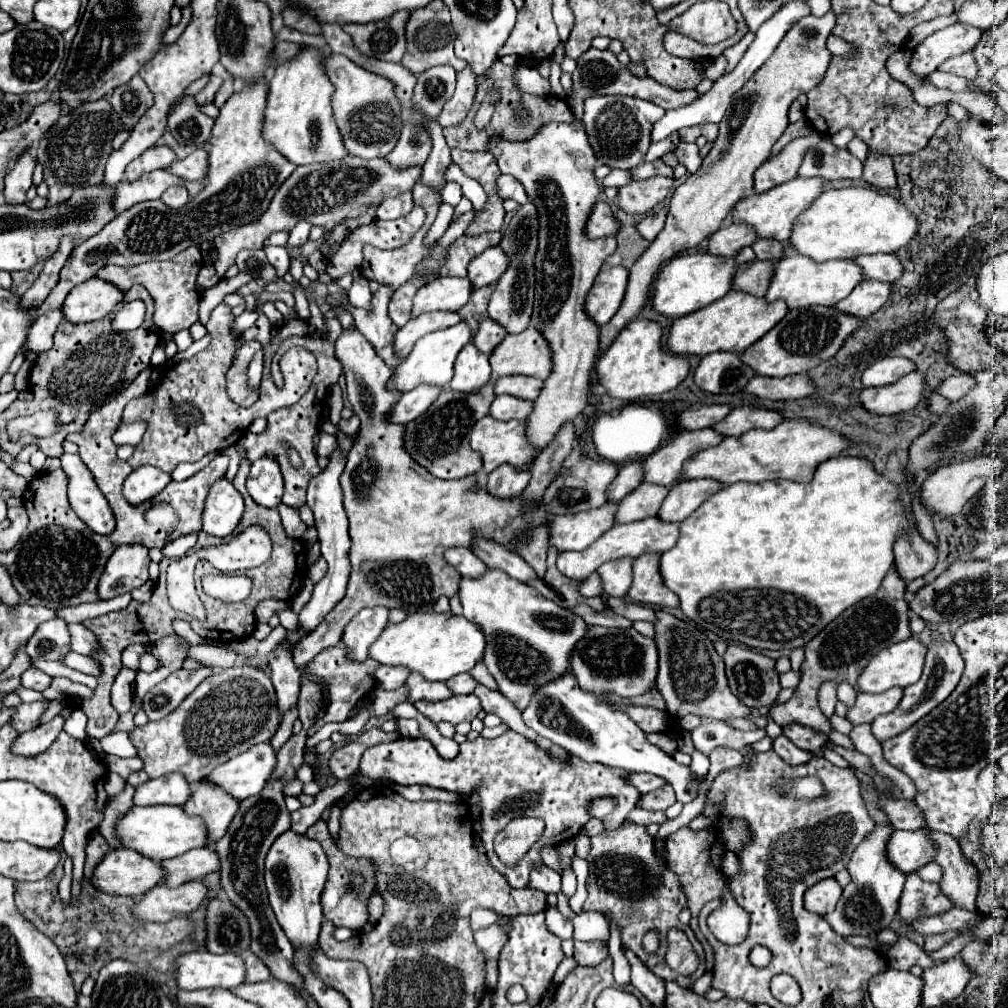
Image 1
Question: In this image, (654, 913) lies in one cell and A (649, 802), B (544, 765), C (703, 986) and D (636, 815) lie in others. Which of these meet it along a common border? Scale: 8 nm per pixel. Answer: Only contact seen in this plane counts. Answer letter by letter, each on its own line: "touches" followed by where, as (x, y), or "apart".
A: apart
B: touches (615, 828)
C: touches (697, 978)
D: touches (635, 824)

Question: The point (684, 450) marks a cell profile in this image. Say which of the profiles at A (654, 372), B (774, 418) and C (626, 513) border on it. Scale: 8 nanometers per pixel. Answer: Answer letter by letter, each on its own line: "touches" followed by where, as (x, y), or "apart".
A: apart
B: touches (717, 432)
C: touches (657, 484)

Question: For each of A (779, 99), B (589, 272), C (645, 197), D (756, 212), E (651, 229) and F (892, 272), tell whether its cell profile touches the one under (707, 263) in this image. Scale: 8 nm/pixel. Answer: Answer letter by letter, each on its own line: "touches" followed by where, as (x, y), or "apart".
A: touches (659, 270)
B: apart
C: apart
D: apart
E: apart
F: apart

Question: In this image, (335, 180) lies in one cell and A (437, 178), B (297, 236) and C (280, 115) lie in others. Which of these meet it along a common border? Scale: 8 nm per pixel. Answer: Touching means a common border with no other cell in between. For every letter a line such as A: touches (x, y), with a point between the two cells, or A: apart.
A: touches (421, 174)
B: touches (299, 222)
C: touches (316, 162)

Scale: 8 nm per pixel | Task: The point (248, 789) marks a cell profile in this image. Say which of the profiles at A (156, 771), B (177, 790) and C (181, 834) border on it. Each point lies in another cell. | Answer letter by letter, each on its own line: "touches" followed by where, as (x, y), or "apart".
A: touches (234, 756)
B: apart
C: apart

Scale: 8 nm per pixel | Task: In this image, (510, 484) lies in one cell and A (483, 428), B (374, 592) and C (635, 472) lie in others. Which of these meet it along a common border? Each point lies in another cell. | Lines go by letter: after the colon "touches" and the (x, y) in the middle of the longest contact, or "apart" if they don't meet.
A: touches (508, 464)
B: touches (501, 497)
C: apart

